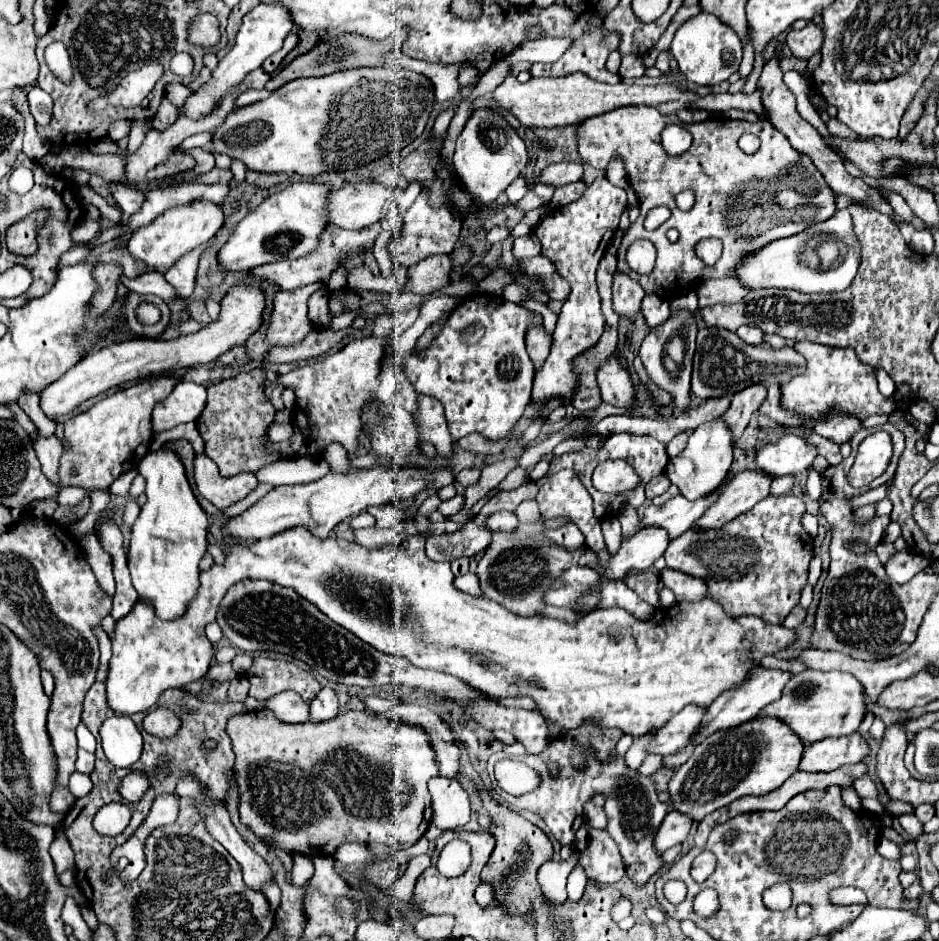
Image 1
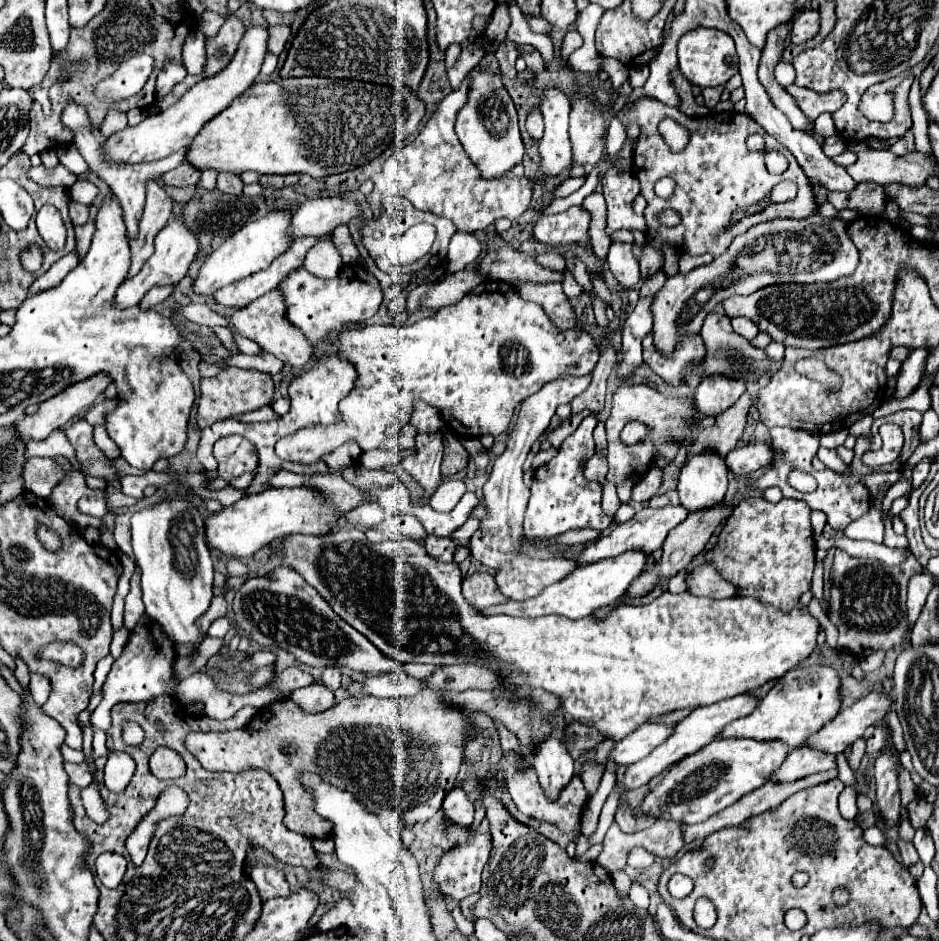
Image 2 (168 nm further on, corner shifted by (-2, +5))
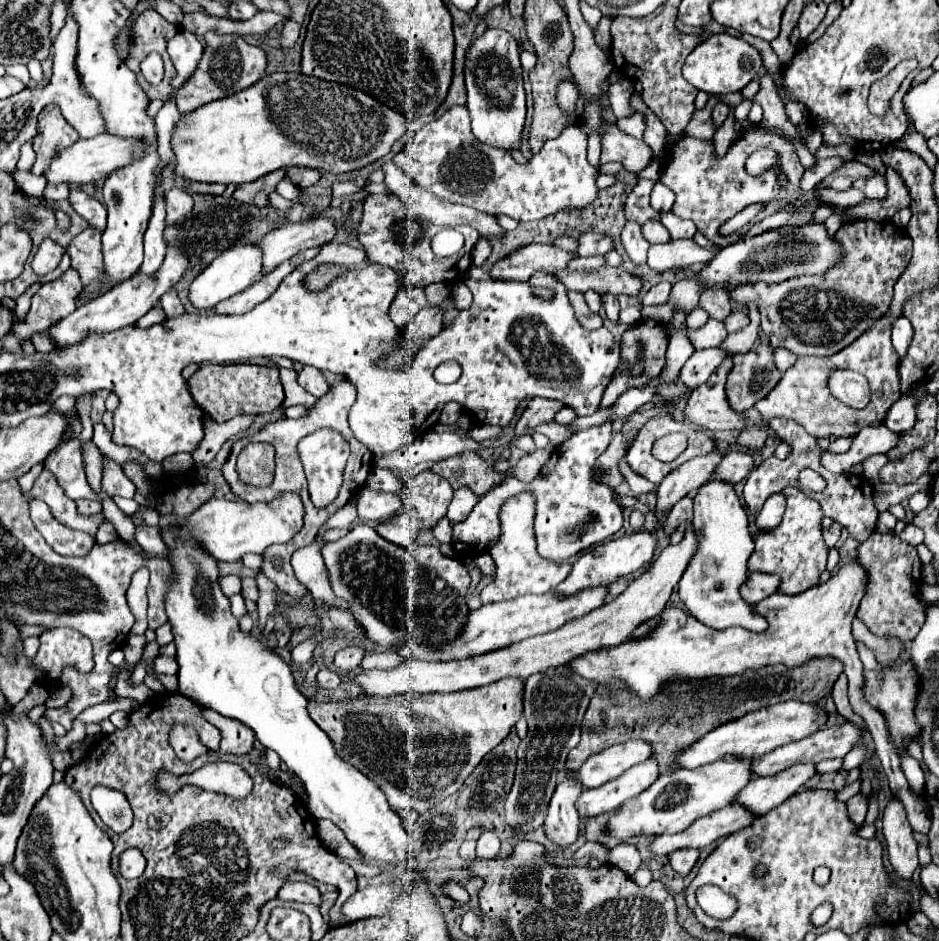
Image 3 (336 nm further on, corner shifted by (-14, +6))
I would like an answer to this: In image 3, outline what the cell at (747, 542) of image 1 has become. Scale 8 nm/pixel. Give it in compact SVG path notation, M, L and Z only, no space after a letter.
M787 486L783 488L787 508L783 522L771 530L755 536L755 552L749 562L751 572L767 572L767 574L779 574L781 576L781 588L783 594L801 594L809 590L811 586L819 584L819 576L827 566L827 554L829 548L821 538L821 506L819 502L805 496L799 488Z

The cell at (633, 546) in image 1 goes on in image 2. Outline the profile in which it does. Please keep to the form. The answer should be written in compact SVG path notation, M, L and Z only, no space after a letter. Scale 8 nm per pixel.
M643 549L625 551L623 555L601 559L597 563L589 563L589 565L575 569L571 575L567 575L563 581L547 587L535 599L509 601L505 605L481 609L481 613L489 613L489 615L491 613L507 613L507 615L523 615L523 617L539 617L539 615L551 615L553 613L553 615L563 615L567 619L581 619L581 617L593 615L601 607L615 603L627 591L631 581L645 571L647 559L649 559L649 555Z

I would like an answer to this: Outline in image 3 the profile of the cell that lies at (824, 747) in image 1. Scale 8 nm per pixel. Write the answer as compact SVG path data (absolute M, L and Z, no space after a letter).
M793 766L783 774L771 778L753 778L731 804L739 804L747 808L755 818L765 816L769 810L777 808L789 796L797 792L797 788L805 786L805 782L815 776L815 766Z

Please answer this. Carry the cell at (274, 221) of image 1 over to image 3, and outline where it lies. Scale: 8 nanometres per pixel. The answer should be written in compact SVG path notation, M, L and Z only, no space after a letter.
M247 244L247 246L235 246L231 250L225 250L221 256L217 256L189 286L189 302L197 310L207 310L215 308L219 302L231 298L237 292L243 292L249 288L261 270L261 256L257 244Z

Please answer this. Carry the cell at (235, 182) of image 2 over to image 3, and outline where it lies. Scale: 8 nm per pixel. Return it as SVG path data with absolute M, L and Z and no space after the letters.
M279 168L255 182L249 182L249 184L241 184L237 186L233 198L243 202L243 204L253 204L257 208L263 208L263 206L269 206L269 194L275 192L277 184L281 180L287 178L287 170L289 168Z

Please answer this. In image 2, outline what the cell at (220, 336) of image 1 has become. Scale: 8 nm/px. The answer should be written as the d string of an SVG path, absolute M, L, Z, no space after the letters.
M97 373L97 375L89 377L89 379L83 379L83 381L79 381L79 383L73 383L73 385L69 385L69 387L65 387L65 389L63 389L61 393L57 393L55 397L51 397L51 399L39 403L37 413L23 417L23 419L15 425L15 427L19 429L19 437L21 437L23 441L29 441L29 439L45 439L51 431L61 429L69 419L77 417L83 409L87 409L89 405L93 405L93 401L97 399L97 395L103 393L103 391L107 389L107 385L111 385L111 377L109 377L107 373Z

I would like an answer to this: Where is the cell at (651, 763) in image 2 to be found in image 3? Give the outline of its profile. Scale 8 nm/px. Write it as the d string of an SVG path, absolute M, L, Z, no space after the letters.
M649 758L647 762L631 766L631 770L627 770L619 778L599 788L583 790L575 802L575 808L581 818L591 820L599 814L615 810L627 798L641 794L647 786L651 786L651 782L655 782L657 776L659 776L659 766L653 758Z

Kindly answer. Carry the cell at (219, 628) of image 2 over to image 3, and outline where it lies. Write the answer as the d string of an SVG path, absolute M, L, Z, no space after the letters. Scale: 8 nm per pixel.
M233 594L229 600L231 600L231 612L233 612L235 618L241 618L243 614L247 614L247 608L245 608L241 594Z

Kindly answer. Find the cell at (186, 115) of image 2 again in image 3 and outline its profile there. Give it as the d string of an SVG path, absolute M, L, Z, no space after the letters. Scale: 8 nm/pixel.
M99 134L93 138L79 138L73 146L59 150L51 164L45 168L43 176L47 178L47 184L89 184L107 178L111 170L117 170L119 166L125 166L131 162L133 156L139 156L143 152L143 142L139 140L127 140L127 138L115 138L111 134Z

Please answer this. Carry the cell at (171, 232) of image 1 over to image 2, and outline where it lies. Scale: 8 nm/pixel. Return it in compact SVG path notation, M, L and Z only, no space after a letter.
M173 217L173 219L157 233L157 237L155 237L155 253L151 255L151 259L143 265L143 269L141 269L133 279L127 279L127 281L123 281L123 283L119 285L117 297L115 297L117 307L127 309L127 307L139 305L139 301L143 299L143 295L145 295L153 285L179 283L179 281L187 275L187 269L189 269L189 265L193 263L197 251L199 251L197 235L183 223L181 217Z

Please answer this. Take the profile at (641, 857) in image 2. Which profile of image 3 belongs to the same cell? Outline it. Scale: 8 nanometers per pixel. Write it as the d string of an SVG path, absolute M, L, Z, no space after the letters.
M621 844L609 852L609 864L621 868L627 876L633 876L641 864L641 856L635 846Z

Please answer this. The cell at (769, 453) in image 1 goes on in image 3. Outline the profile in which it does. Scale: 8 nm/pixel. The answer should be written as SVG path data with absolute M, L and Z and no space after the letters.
M729 452L721 458L719 466L713 470L711 480L723 480L727 484L737 484L747 478L753 470L753 458L747 452Z

